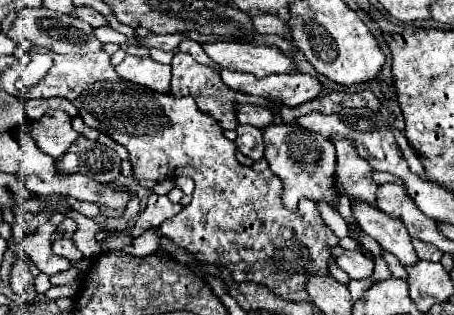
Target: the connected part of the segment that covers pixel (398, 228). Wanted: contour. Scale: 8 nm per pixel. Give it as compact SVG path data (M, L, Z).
M353 201L353 213L361 229L367 235L371 235L385 251L393 253L403 267L411 267L419 263L407 227L401 219L387 217L383 211L367 207L367 203L359 203L359 201Z

